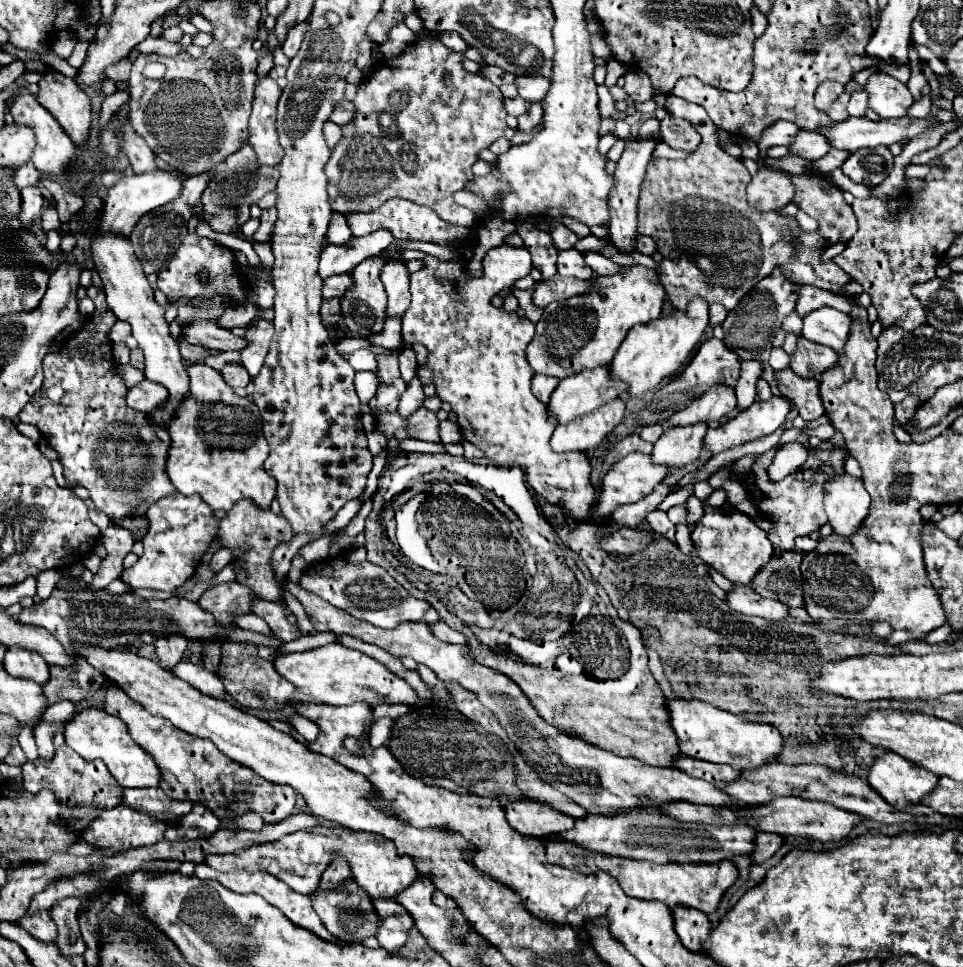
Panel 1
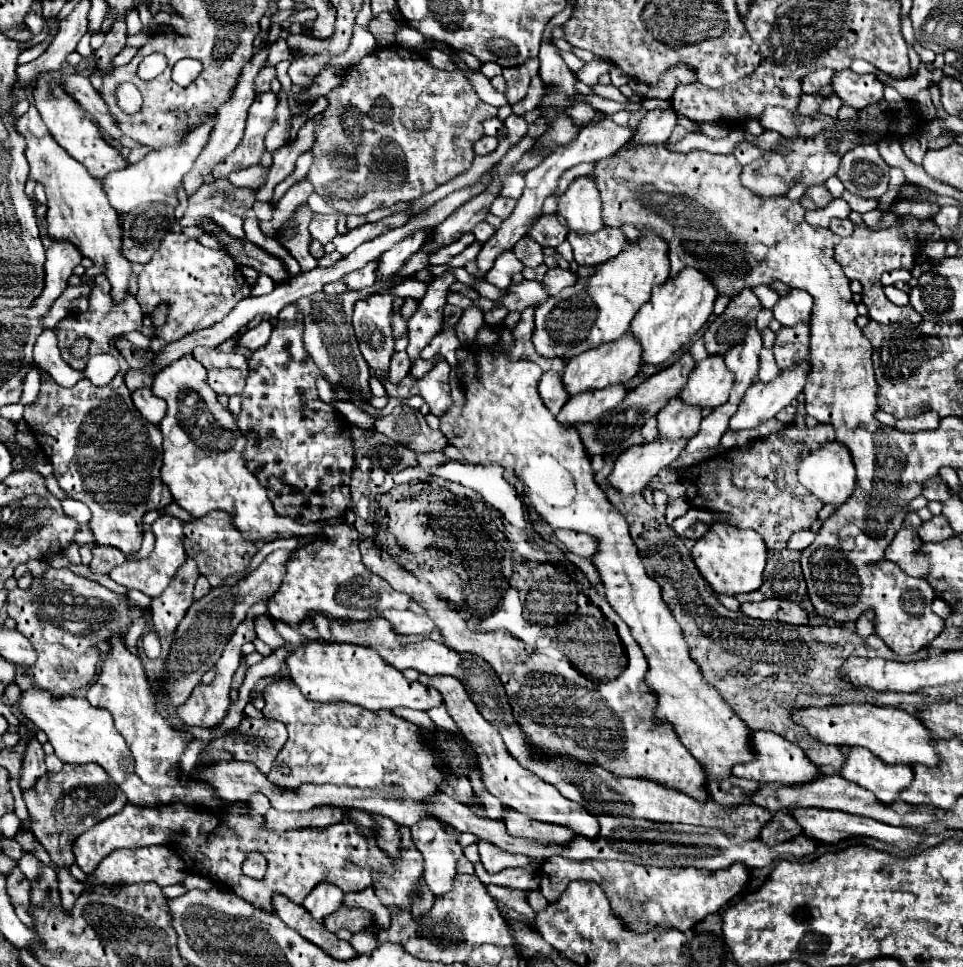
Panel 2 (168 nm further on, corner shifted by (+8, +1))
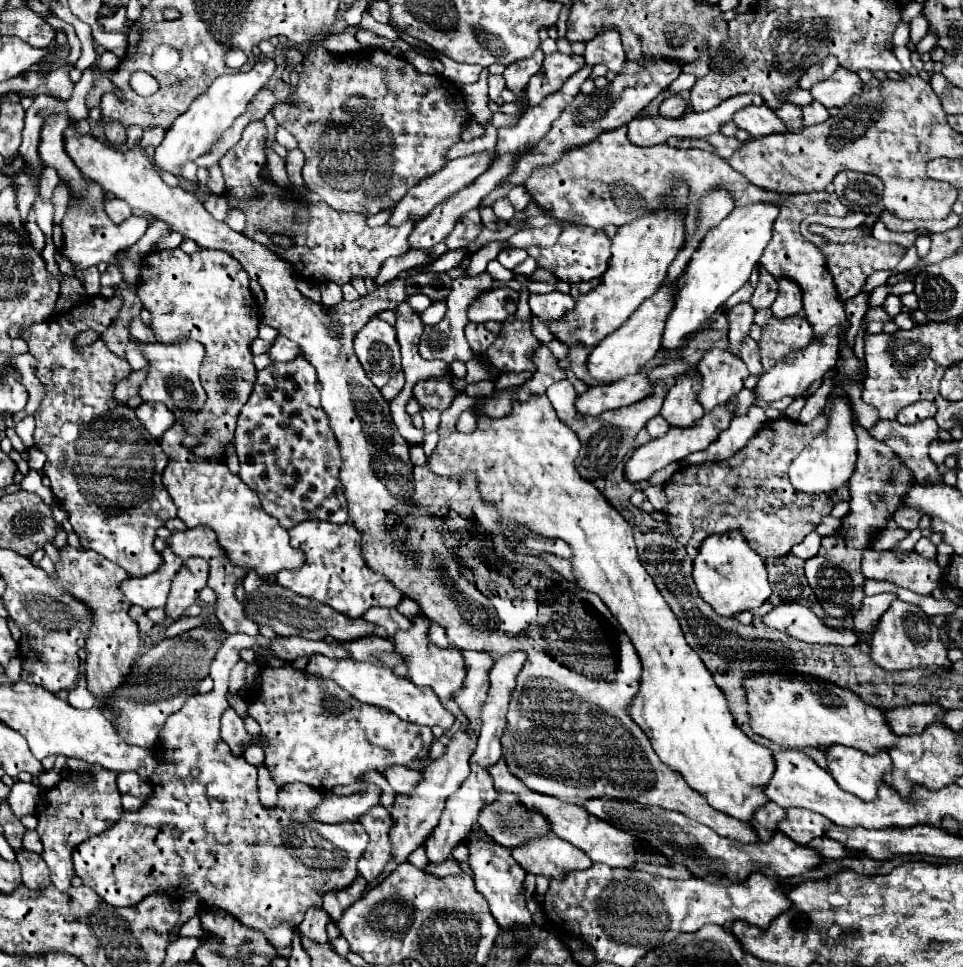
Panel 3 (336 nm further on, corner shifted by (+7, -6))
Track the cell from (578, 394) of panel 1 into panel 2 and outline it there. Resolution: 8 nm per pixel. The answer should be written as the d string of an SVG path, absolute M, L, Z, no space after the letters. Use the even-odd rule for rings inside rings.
M625 333L621 339L615 339L613 343L605 343L605 347L595 347L593 351L585 351L585 355L577 355L577 359L569 359L563 373L563 383L569 395L577 395L583 391L603 389L611 383L627 383L633 379L641 369L641 345L633 335Z

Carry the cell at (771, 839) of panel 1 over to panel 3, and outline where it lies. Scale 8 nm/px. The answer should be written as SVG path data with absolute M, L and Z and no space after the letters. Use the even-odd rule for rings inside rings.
M788 808L786 818L778 822L780 832L784 832L796 844L808 844L812 838L822 836L830 826L832 822L826 816L804 808Z

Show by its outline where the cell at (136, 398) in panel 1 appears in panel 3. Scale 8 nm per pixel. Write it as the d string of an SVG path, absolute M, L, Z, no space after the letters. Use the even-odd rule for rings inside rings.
M142 402L136 408L136 416L142 422L142 426L158 440L162 438L164 430L168 430L174 424L174 414L170 414L166 404L162 402Z

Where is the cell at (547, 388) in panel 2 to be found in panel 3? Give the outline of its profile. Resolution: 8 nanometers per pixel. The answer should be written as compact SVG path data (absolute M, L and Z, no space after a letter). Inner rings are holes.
M560 380L560 382L554 382L548 390L546 390L556 414L558 414L558 420L564 422L568 428L572 428L576 432L576 436L580 438L582 442L582 448L580 448L580 458L576 460L576 466L578 466L578 472L584 476L584 478L598 478L598 476L606 476L610 474L610 470L614 470L622 458L628 454L628 450L634 446L634 438L636 434L646 426L646 422L650 418L654 418L660 408L662 408L662 402L664 402L664 396L666 396L666 384L664 382L654 382L654 390L650 396L642 398L640 402L634 402L630 406L624 406L622 410L612 410L612 412L606 412L606 414L600 414L598 418L582 418L576 410L574 410L574 398L576 398L576 390L574 386L568 382L568 380Z

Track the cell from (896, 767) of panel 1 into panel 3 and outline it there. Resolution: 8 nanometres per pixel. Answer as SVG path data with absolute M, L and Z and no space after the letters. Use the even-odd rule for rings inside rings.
M832 746L828 752L828 772L838 786L864 802L872 802L878 796L878 788L884 782L884 774L892 772L892 760L888 754L870 758L860 750L846 746Z

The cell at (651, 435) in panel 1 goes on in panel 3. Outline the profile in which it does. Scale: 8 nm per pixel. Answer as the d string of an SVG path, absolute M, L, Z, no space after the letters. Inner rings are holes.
M654 416L654 418L646 424L646 430L648 430L648 434L650 434L652 438L660 438L660 436L664 436L664 434L670 430L670 424L668 424L662 416Z

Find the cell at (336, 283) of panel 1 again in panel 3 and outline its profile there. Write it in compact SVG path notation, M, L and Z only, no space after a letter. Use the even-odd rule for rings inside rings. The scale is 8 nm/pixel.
M410 250L398 258L388 258L382 266L380 266L380 272L378 276L374 278L374 284L382 284L382 282L388 282L388 280L394 280L400 272L406 272L414 266L424 266L426 264L426 258L428 258L428 252L426 254L412 254Z

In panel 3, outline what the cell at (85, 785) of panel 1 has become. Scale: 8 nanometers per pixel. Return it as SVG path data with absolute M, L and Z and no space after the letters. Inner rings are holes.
M72 762L70 766L72 766L72 772L76 772L76 774L84 774L84 772L88 772L90 774L90 778L92 778L92 782L84 782L84 784L74 784L74 780L60 780L60 784L56 784L54 788L48 788L48 790L44 790L44 792L50 792L50 794L44 794L40 800L38 800L38 804L36 804L36 818L38 818L38 834L40 834L40 840L42 840L42 846L44 846L44 850L42 850L42 858L46 860L46 864L48 864L48 868L50 868L50 880L52 880L52 884L60 890L60 892L66 892L70 886L72 886L72 878L74 878L74 866L72 866L72 850L80 844L80 842L84 842L84 840L88 840L88 838L92 838L92 836L96 836L96 834L100 834L102 830L106 830L106 828L110 828L120 816L122 816L122 800L120 800L120 792L118 792L118 788L116 788L116 776L118 774L106 774L106 770L98 770L96 766L94 768L90 768L90 766L84 766L84 768L78 768L76 766L78 762Z

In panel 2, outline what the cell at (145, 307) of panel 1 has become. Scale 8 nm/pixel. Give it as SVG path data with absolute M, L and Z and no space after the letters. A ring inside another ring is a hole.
M31 107L19 121L17 131L27 139L27 161L31 167L29 177L39 183L43 183L47 193L47 225L49 225L49 237L71 241L79 247L79 251L91 259L95 265L105 265L107 279L111 281L113 289L113 301L119 303L129 289L129 275L131 275L131 263L119 253L121 249L121 227L119 227L119 215L111 207L101 181L89 175L89 171L75 161L47 131L37 107Z

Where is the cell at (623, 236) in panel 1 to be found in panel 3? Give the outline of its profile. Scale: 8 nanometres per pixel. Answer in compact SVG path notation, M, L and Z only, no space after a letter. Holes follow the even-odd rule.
M670 96L668 100L664 100L660 104L660 116L664 116L664 118L680 118L684 114L684 110L686 110L686 104L688 102L684 98Z

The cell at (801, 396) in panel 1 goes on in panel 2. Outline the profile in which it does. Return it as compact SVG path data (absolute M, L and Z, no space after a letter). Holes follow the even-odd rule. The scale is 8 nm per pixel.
M761 349L761 359L759 359L759 379L761 381L771 381L773 377L777 377L781 373L781 369L775 365L773 359L773 351L771 349Z

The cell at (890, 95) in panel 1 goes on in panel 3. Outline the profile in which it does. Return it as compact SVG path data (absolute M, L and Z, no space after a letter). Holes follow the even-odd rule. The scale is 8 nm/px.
M838 68L828 80L812 86L810 94L818 102L822 102L826 108L842 108L842 106L850 104L854 96L862 94L860 76L850 70Z

